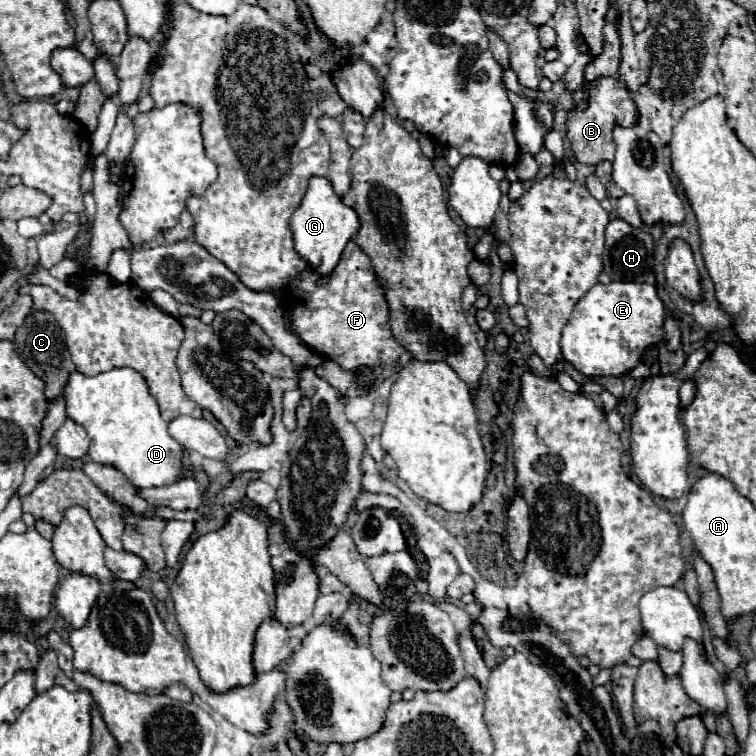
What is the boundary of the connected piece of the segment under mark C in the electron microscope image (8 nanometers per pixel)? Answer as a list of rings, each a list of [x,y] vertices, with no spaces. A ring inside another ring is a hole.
[[[46,311],[28,315],[16,331],[16,351],[18,351],[20,359],[32,369],[32,373],[44,381],[44,385],[46,385],[44,391],[46,391],[48,403],[58,399],[62,395],[62,387],[66,385],[66,379],[70,377],[70,373],[76,367],[74,367],[74,363],[70,359],[70,351],[64,343],[64,331],[56,323],[54,315],[46,313]]]

